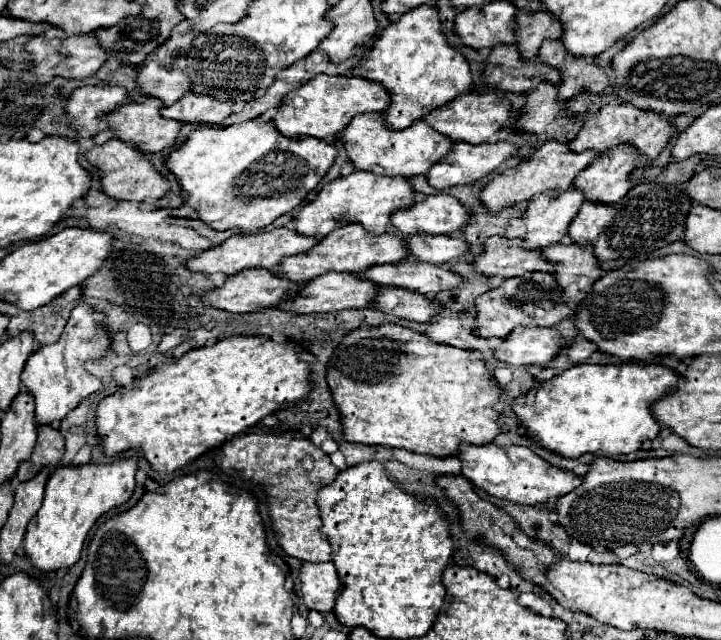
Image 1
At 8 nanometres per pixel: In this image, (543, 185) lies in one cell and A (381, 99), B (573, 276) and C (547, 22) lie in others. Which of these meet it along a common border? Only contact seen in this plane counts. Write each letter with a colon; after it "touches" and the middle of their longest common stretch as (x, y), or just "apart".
A: apart
B: apart
C: apart

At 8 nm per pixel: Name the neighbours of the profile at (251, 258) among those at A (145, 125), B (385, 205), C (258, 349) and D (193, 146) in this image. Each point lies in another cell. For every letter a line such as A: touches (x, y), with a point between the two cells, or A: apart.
A: apart
B: touches (306, 235)
C: apart
D: touches (248, 233)

